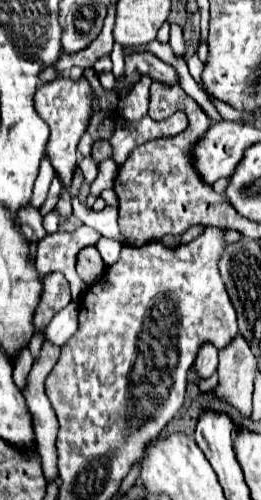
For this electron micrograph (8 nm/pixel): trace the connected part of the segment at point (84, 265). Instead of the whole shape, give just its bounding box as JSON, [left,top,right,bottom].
[76,258,104,286]

